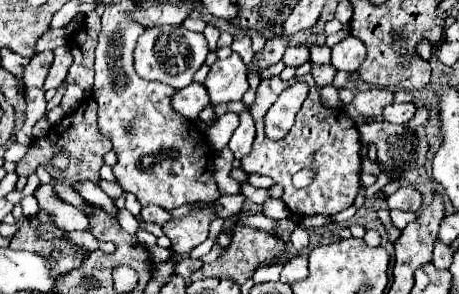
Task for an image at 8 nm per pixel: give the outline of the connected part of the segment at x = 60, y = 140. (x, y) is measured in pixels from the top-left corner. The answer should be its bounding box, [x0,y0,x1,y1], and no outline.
[17,99,111,185]

